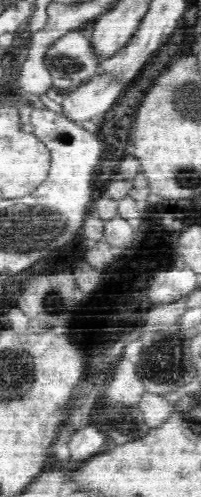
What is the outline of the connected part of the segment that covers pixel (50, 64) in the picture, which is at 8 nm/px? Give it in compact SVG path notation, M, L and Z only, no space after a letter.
M73 30L51 44L45 64L53 78L63 77L73 85L81 85L99 72L97 53L91 45L88 31Z

